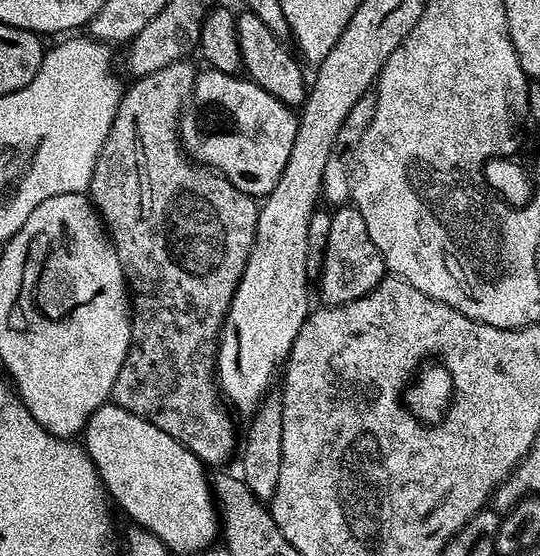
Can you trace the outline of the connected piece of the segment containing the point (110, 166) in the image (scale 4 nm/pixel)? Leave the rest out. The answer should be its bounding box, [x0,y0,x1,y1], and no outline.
[87,60,259,454]

